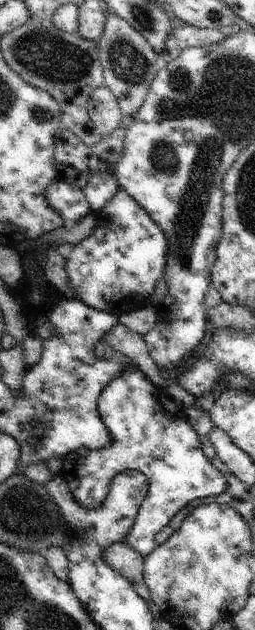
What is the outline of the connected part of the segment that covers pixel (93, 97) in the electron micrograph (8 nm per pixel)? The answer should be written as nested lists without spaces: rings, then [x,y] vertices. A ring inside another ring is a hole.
[[[102,85],[90,95],[88,114],[92,124],[101,134],[112,134],[124,119],[120,104],[106,86]]]

